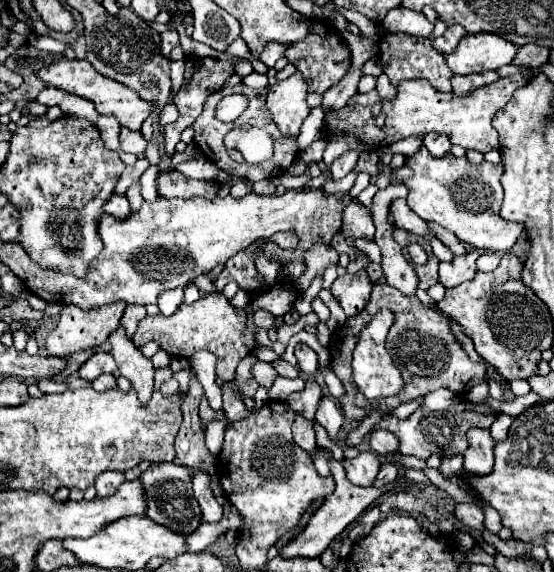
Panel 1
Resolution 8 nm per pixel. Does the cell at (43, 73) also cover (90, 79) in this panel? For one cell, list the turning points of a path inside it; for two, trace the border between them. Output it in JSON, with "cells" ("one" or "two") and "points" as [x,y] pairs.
{"cells":"one","points":[[74,82]]}

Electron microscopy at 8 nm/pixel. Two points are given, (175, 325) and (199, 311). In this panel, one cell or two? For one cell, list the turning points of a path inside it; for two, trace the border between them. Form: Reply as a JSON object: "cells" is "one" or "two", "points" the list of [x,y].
{"cells":"one","points":[[186,317]]}

